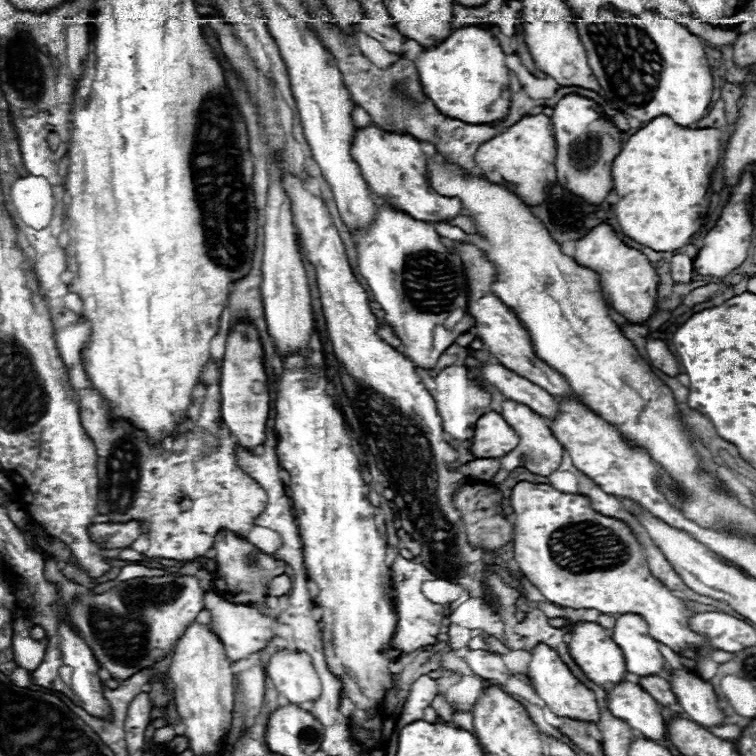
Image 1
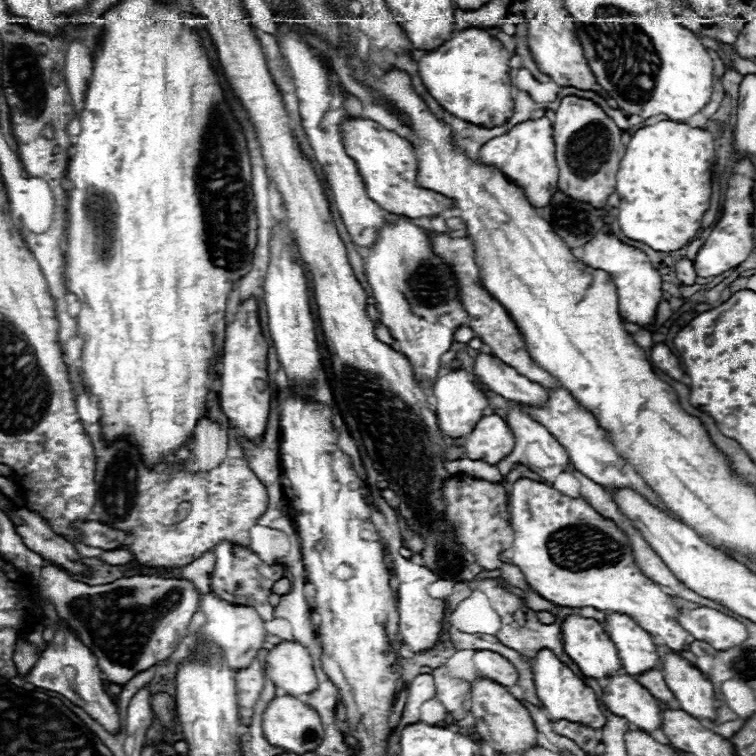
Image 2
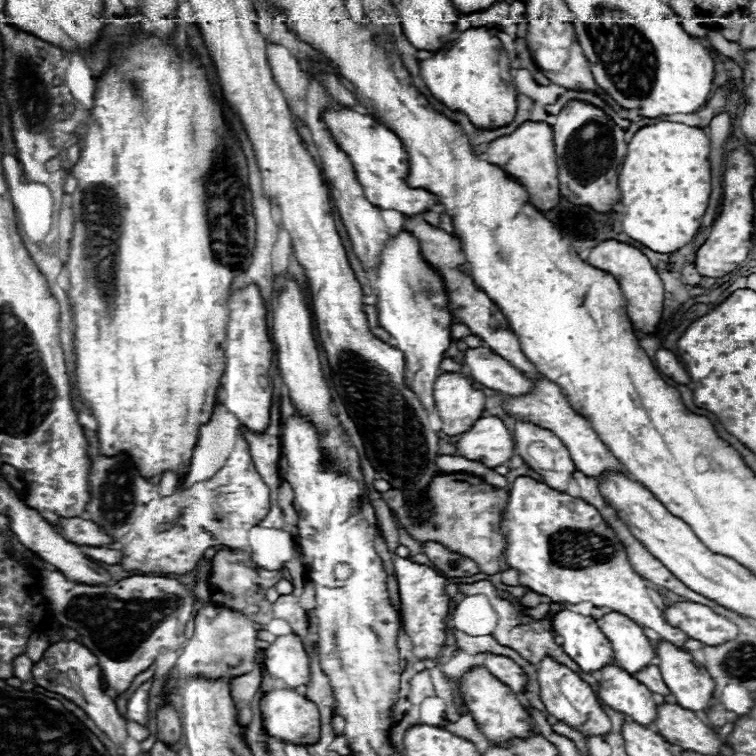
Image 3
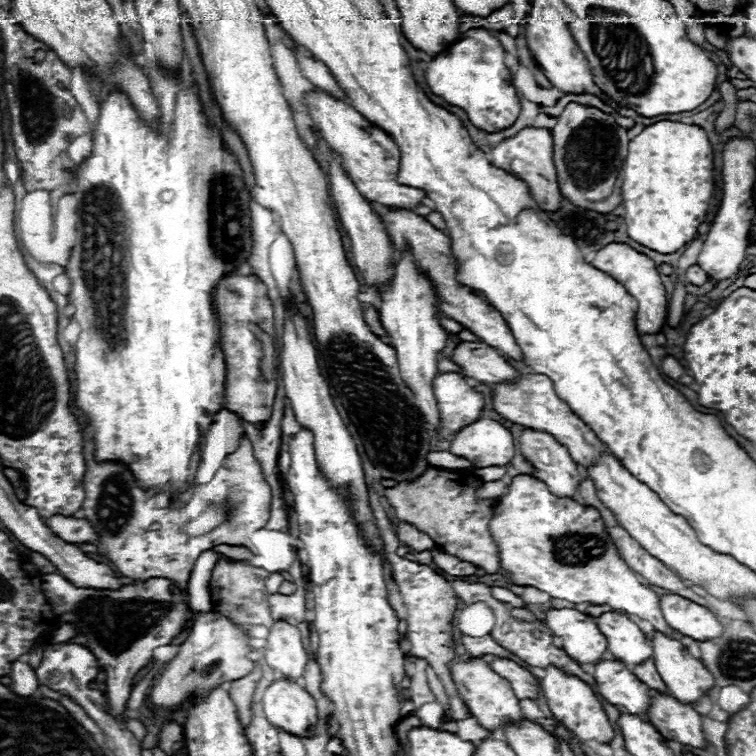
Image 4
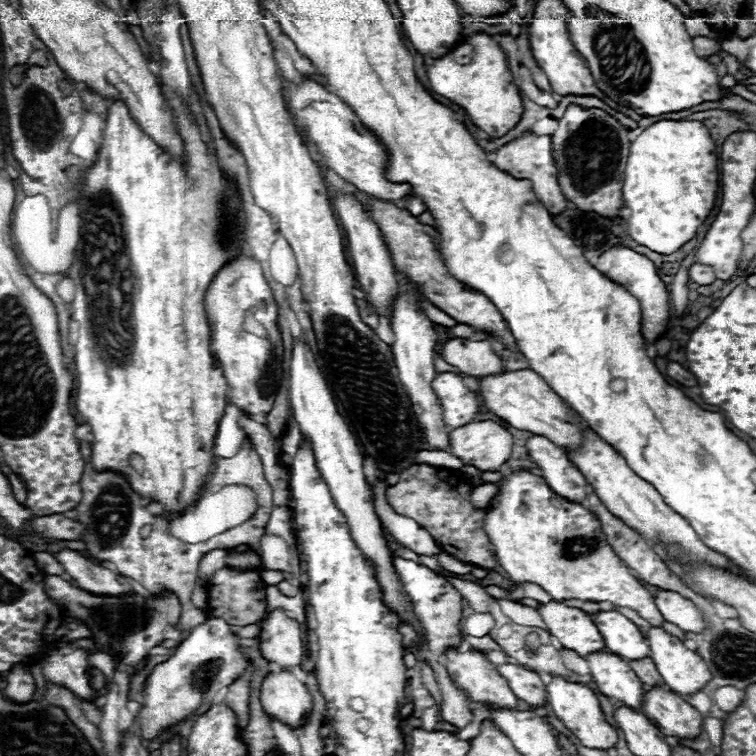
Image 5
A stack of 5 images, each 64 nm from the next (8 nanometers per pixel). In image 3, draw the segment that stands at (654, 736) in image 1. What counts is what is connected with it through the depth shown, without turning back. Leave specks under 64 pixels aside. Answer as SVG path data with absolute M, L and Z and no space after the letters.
M608 666L600 670L598 698L612 710L628 716L630 720L650 726L656 720L654 694L644 688L636 678L628 676L618 666Z

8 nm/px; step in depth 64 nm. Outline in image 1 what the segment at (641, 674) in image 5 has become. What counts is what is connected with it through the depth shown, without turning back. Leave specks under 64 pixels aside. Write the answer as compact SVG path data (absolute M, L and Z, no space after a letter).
M644 676L644 680L640 680L640 686L662 706L670 706L676 704L676 696L670 690L668 680L664 680L662 676Z

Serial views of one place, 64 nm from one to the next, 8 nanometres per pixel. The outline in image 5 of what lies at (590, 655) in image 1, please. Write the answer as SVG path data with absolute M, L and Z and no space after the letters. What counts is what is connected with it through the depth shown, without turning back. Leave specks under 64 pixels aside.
M562 602L540 604L538 610L548 632L556 636L564 648L574 650L582 658L604 650L604 638L600 636L590 614L580 612L580 608L570 608Z

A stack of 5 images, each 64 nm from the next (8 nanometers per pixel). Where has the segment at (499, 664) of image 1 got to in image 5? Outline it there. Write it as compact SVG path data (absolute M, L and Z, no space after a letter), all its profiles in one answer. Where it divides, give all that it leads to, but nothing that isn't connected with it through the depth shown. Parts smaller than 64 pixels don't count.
M502 664L502 666L496 666L496 668L508 680L508 686L512 688L512 692L520 700L524 700L532 706L546 704L546 686L536 672L526 670L518 664Z

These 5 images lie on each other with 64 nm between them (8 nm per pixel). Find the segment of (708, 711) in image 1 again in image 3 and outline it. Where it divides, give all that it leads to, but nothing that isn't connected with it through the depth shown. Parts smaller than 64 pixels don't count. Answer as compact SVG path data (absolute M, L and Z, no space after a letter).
M658 642L656 664L676 702L692 712L708 712L714 680L694 658L668 642Z

